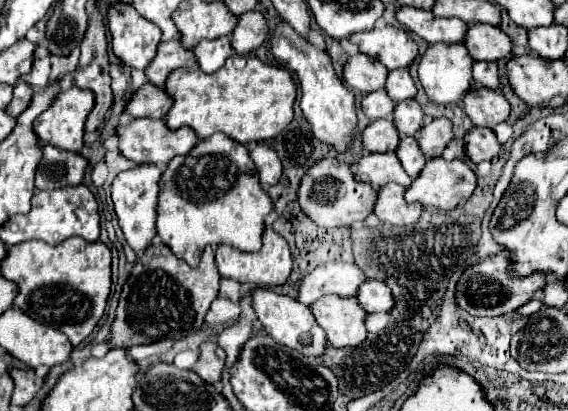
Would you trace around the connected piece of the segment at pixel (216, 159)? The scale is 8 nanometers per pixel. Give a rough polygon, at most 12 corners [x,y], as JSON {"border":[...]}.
{"border":[[218,132],[168,164],[156,230],[196,268],[204,246],[260,250],[274,204]]}

